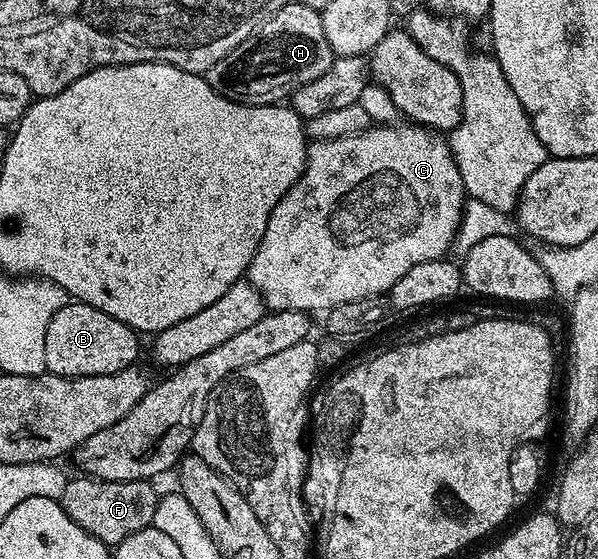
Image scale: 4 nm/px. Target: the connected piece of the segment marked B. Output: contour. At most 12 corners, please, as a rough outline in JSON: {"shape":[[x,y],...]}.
{"shape":[[69,301],[47,326],[46,372],[114,375],[138,332]]}

